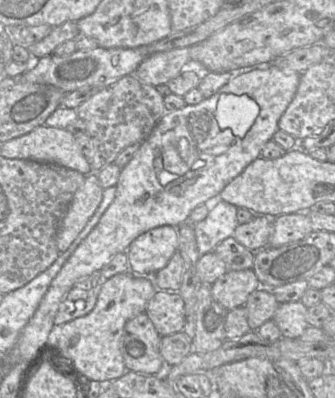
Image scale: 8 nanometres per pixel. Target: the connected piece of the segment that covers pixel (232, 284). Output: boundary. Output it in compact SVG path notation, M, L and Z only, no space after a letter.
M253 269L229 271L212 284L211 293L218 303L231 311L243 306L249 295L260 287Z

